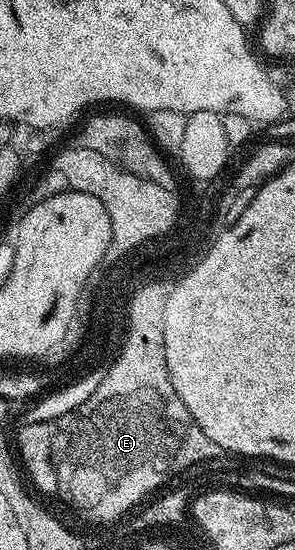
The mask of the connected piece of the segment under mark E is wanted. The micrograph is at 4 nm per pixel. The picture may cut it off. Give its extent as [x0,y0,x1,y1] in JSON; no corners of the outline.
[18,285,221,517]

